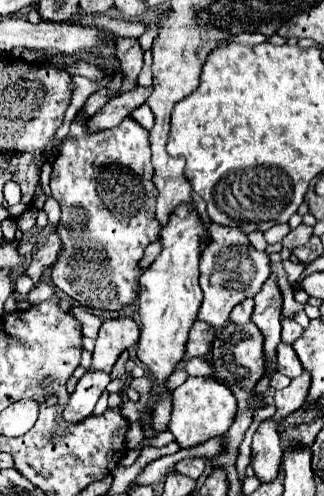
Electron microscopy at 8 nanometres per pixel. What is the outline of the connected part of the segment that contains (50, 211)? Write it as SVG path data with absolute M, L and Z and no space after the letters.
M50 196L48 200L46 200L46 204L44 204L44 212L48 214L48 218L50 218L50 226L56 226L58 224L58 218L60 218L60 206L58 206L58 202Z

